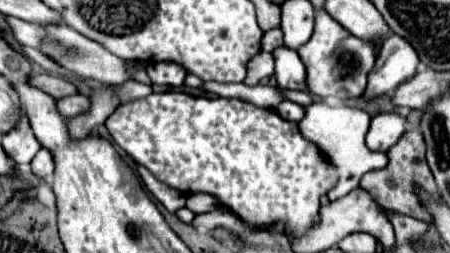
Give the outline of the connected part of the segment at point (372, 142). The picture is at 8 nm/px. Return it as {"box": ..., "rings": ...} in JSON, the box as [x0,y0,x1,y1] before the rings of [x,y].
{"box":[367,112,405,152],"rings":[[[397,112],[377,114],[371,118],[371,128],[367,134],[367,146],[371,150],[387,152],[405,132],[405,116]]]}

